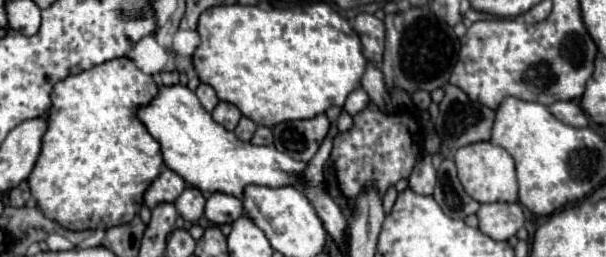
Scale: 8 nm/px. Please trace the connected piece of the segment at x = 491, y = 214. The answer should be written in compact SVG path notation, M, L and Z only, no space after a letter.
M486 203L478 209L480 231L496 241L506 241L524 225L524 213L518 203Z

